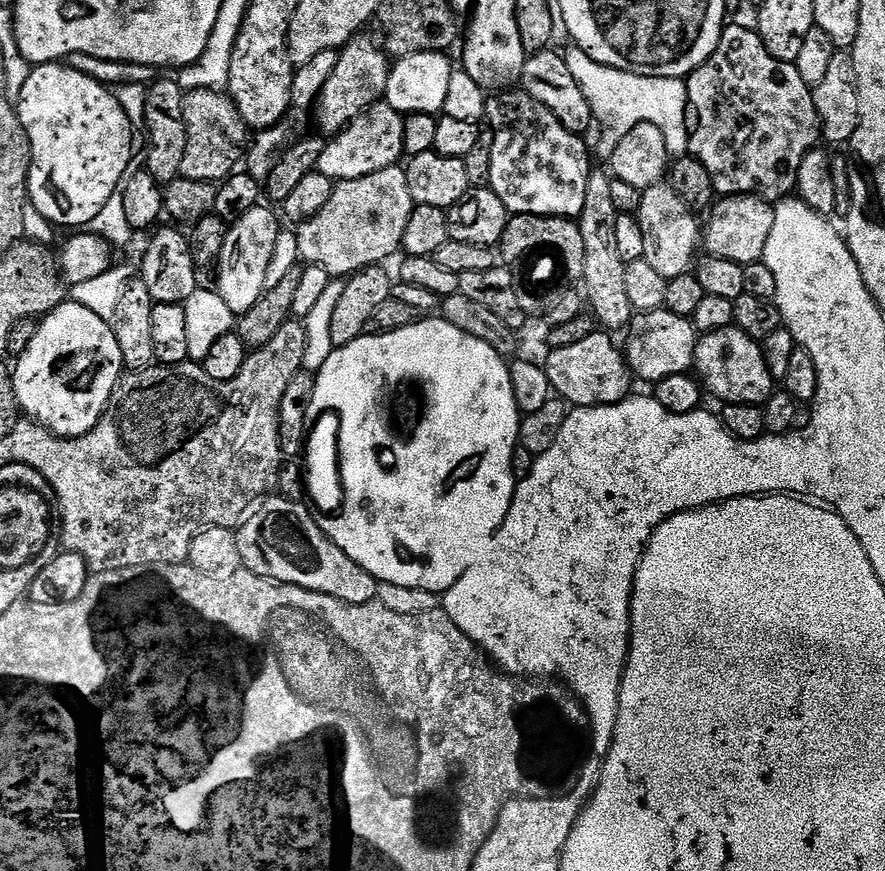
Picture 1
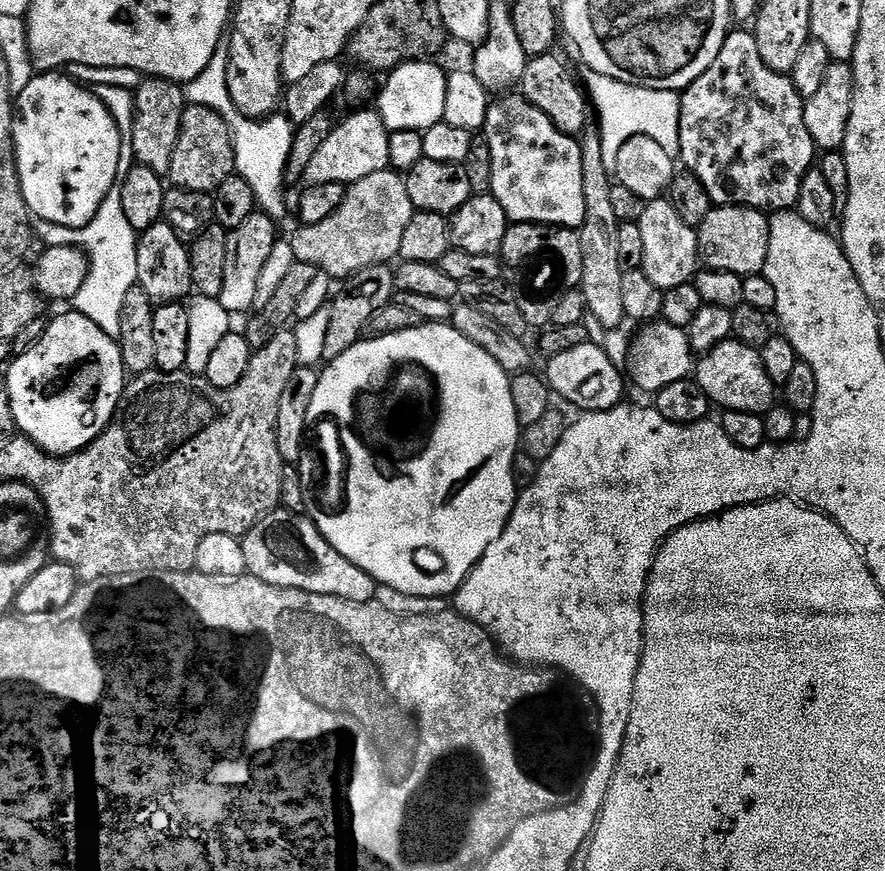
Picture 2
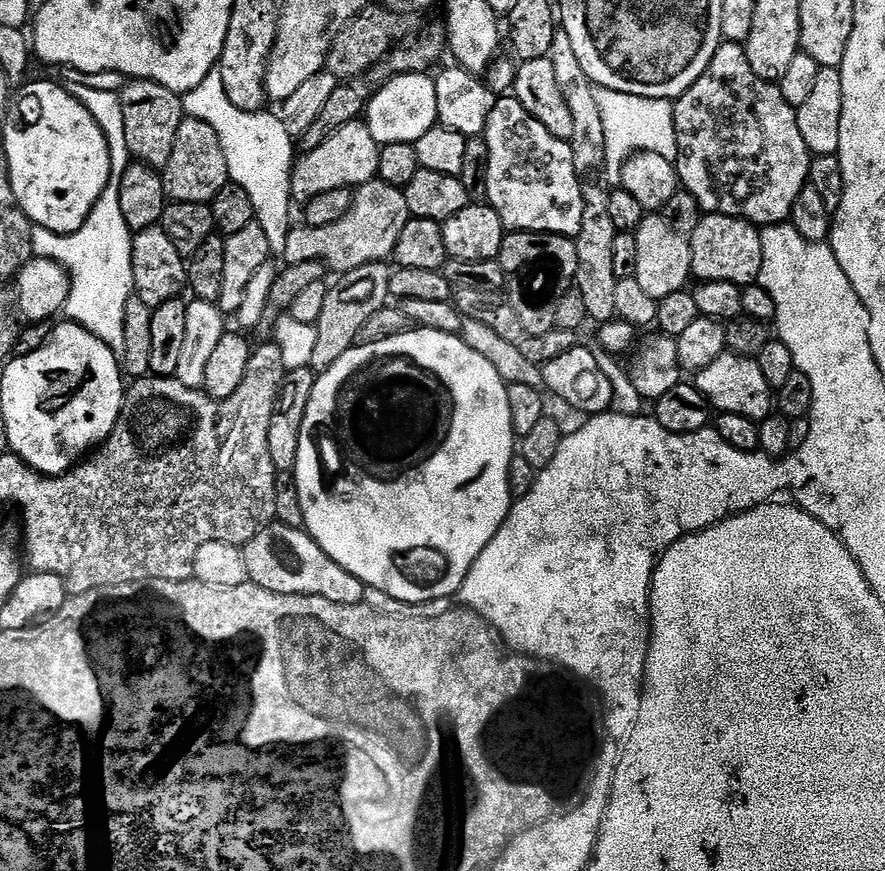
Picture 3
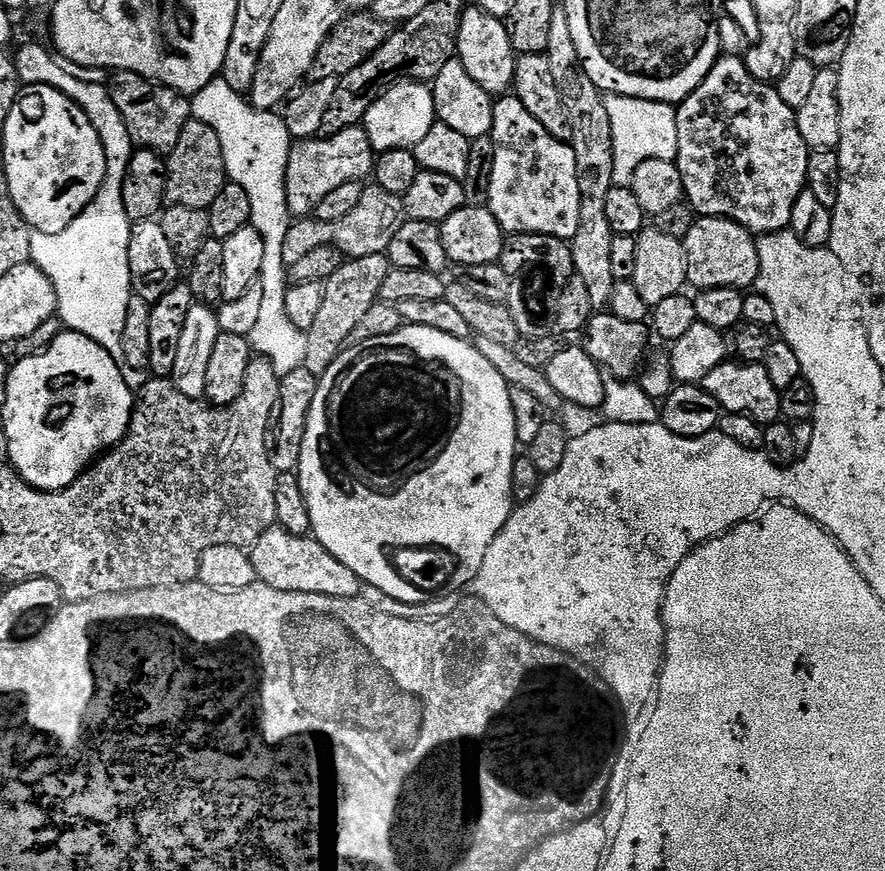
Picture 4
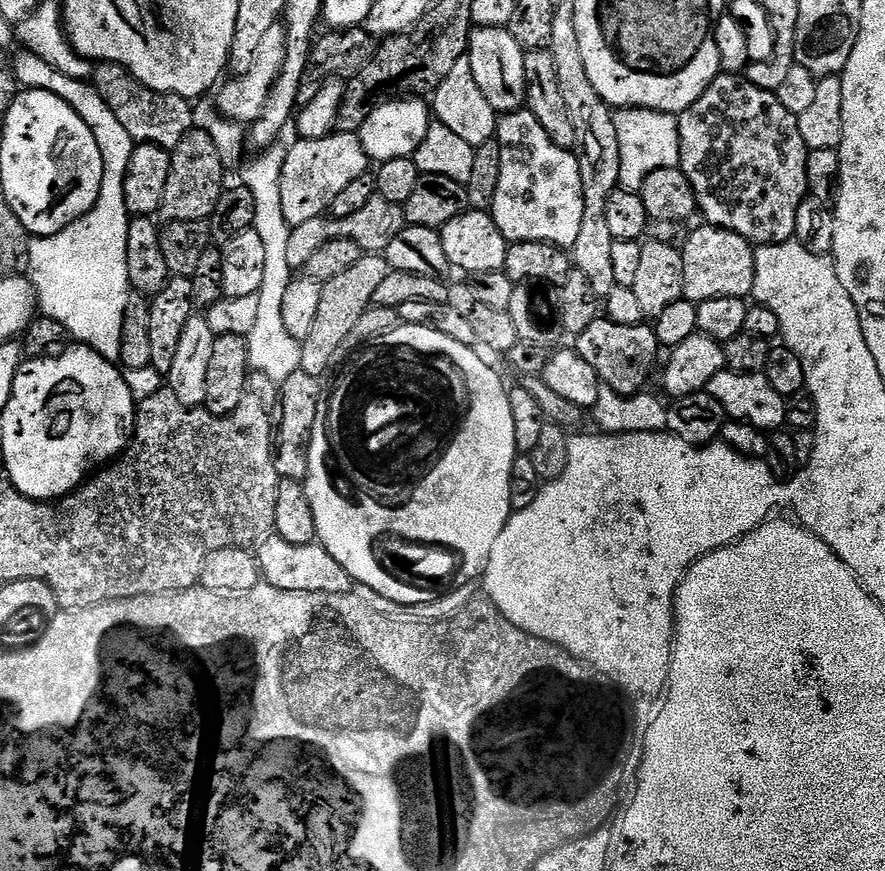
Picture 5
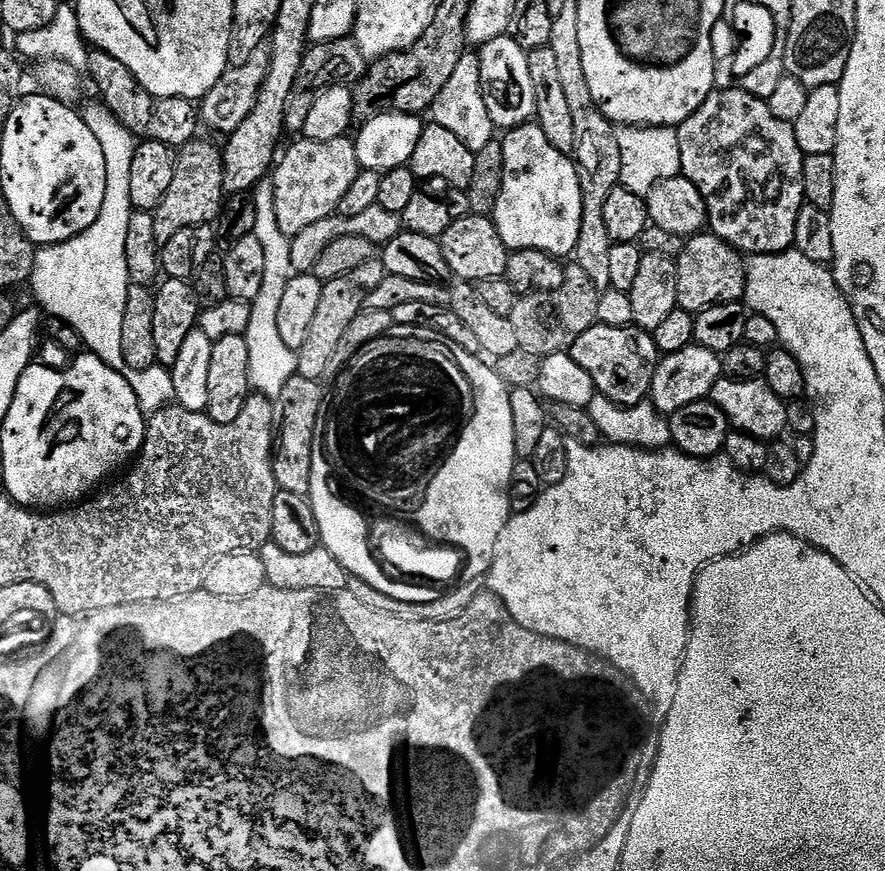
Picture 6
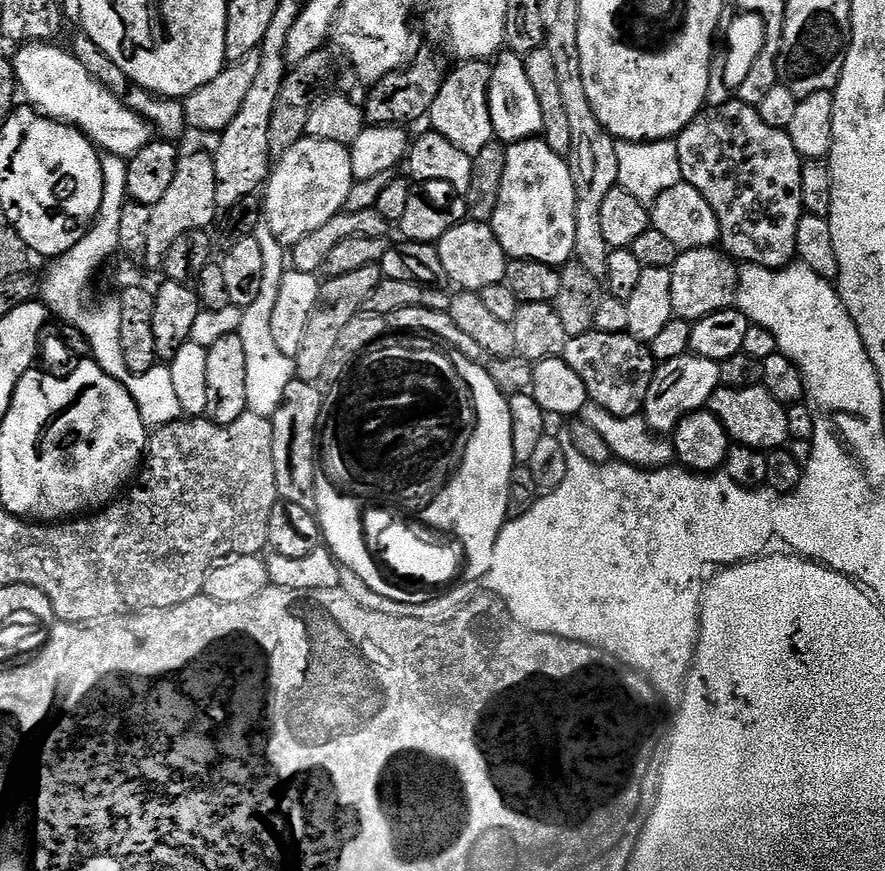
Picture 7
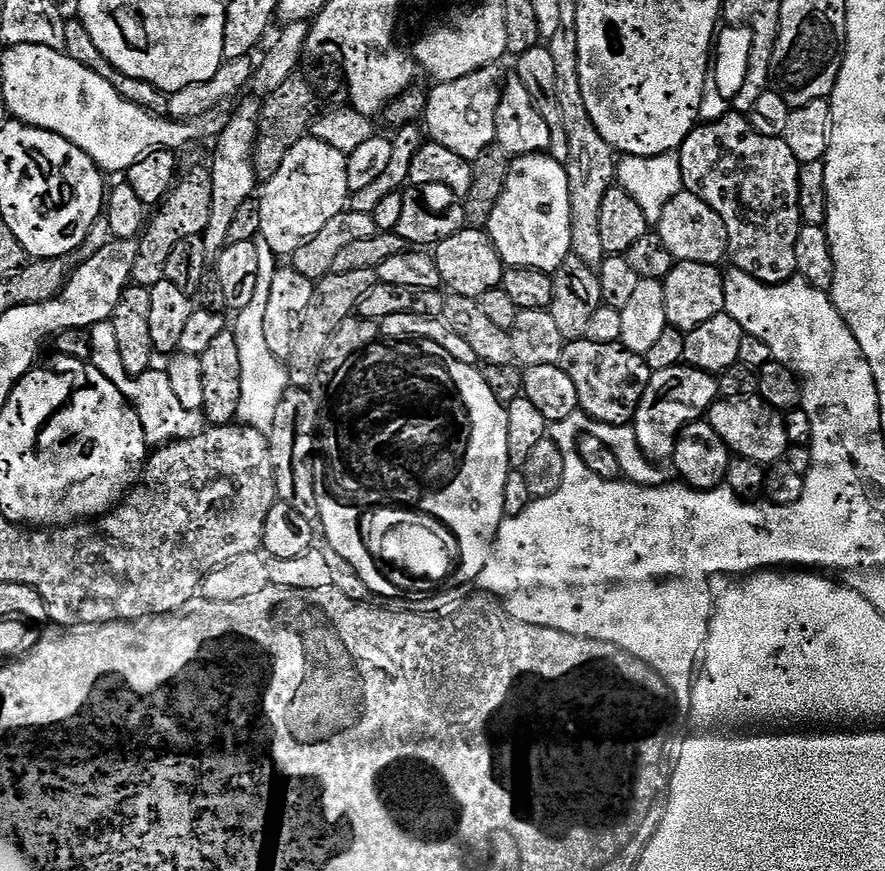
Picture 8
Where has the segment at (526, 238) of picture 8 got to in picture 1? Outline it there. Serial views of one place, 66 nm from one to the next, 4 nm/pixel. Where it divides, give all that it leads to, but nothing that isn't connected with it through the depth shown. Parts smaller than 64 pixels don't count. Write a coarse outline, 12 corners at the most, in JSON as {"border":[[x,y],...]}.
{"border":[[528,92],[489,103],[486,180],[518,216],[583,217],[588,152]]}

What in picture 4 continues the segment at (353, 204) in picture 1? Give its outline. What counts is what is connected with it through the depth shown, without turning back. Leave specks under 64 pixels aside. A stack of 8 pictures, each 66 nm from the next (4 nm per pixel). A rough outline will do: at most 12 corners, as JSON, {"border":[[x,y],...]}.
{"border":[[368,186],[338,222],[300,218],[282,245],[291,266],[322,246],[348,258],[387,253],[400,196]]}

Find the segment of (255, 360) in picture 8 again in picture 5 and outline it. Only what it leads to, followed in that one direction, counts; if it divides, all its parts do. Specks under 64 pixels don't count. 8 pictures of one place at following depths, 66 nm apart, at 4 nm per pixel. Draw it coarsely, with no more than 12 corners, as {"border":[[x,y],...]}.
{"border":[[285,145],[244,168],[266,249],[248,362],[276,385],[300,371],[300,341],[282,323],[294,269],[282,215]]}

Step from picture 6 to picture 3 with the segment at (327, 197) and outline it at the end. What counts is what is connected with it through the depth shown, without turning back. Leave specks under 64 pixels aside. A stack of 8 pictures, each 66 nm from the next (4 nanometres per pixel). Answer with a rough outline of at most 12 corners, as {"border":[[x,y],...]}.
{"border":[[342,126],[292,165],[292,198],[377,179],[381,144]]}

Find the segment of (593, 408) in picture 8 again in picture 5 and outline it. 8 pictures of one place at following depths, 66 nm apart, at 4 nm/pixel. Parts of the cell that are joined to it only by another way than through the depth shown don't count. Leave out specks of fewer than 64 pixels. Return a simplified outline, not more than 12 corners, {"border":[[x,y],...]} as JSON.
{"border":[[590,322],[574,350],[601,384],[645,391],[662,347],[651,323]]}

